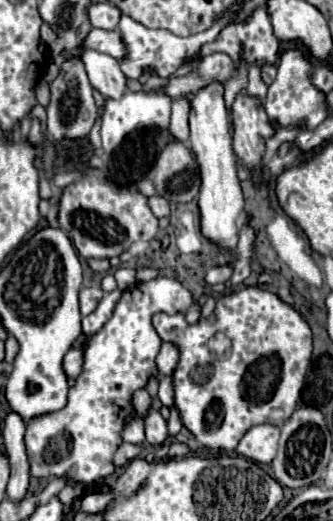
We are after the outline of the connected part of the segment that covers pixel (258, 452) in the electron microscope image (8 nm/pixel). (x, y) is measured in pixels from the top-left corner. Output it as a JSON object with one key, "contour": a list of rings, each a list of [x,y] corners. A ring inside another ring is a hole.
{"contour":[[[256,425],[252,427],[238,443],[236,453],[244,455],[258,463],[272,463],[276,457],[280,429],[274,425]]]}

